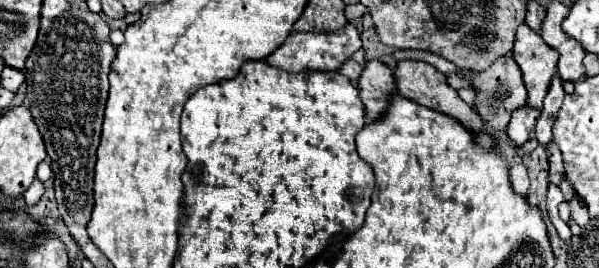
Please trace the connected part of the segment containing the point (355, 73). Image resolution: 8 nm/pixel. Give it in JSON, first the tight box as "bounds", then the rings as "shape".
{"bounds":[340,60,362,84],"shape":[[[346,60],[342,66],[340,66],[340,74],[344,74],[344,76],[348,76],[354,84],[358,82],[358,76],[360,76],[360,72],[362,72],[362,66],[356,62],[356,60]]]}

